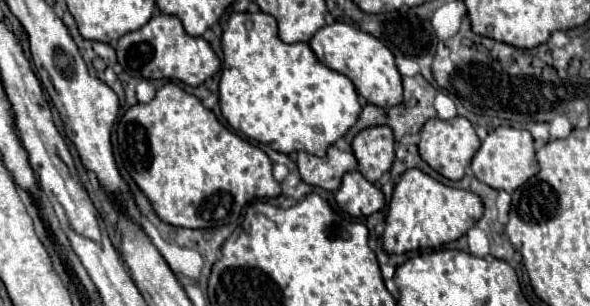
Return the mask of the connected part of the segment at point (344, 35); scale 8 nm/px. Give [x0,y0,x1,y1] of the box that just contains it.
[309,22,403,108]

